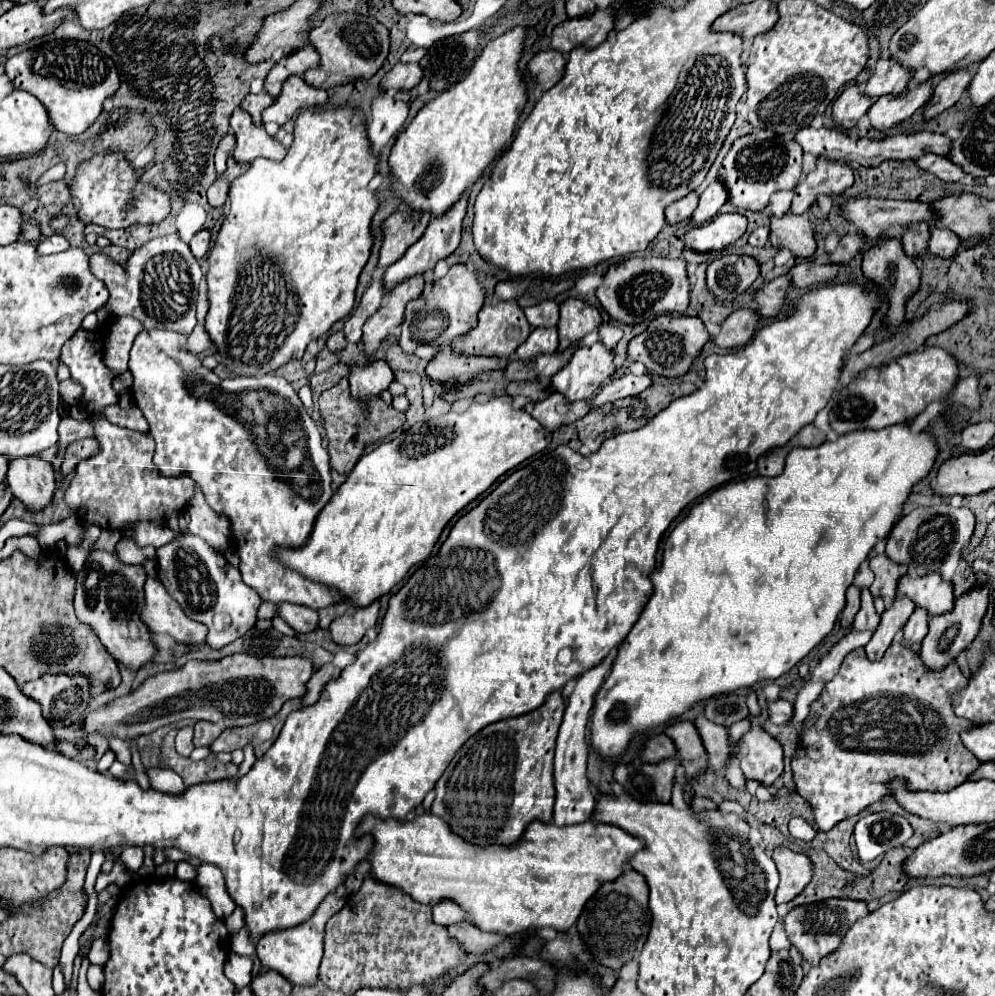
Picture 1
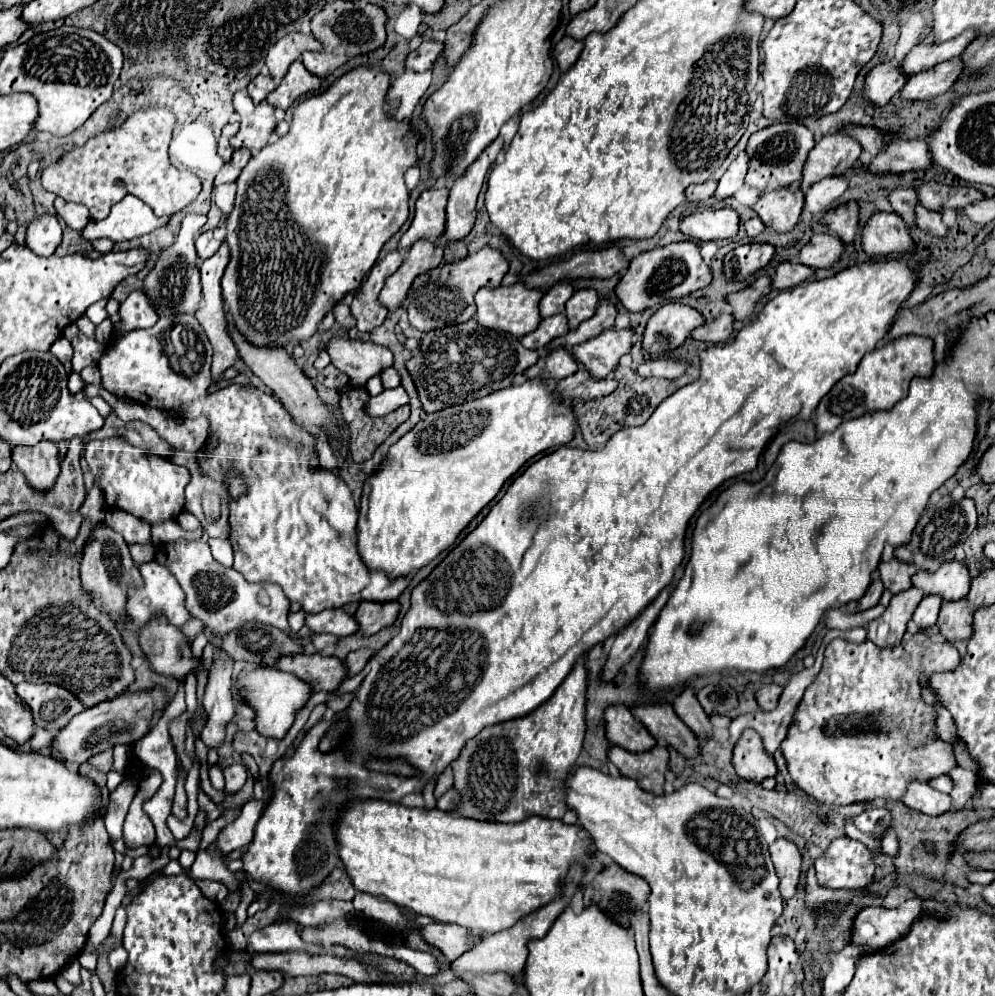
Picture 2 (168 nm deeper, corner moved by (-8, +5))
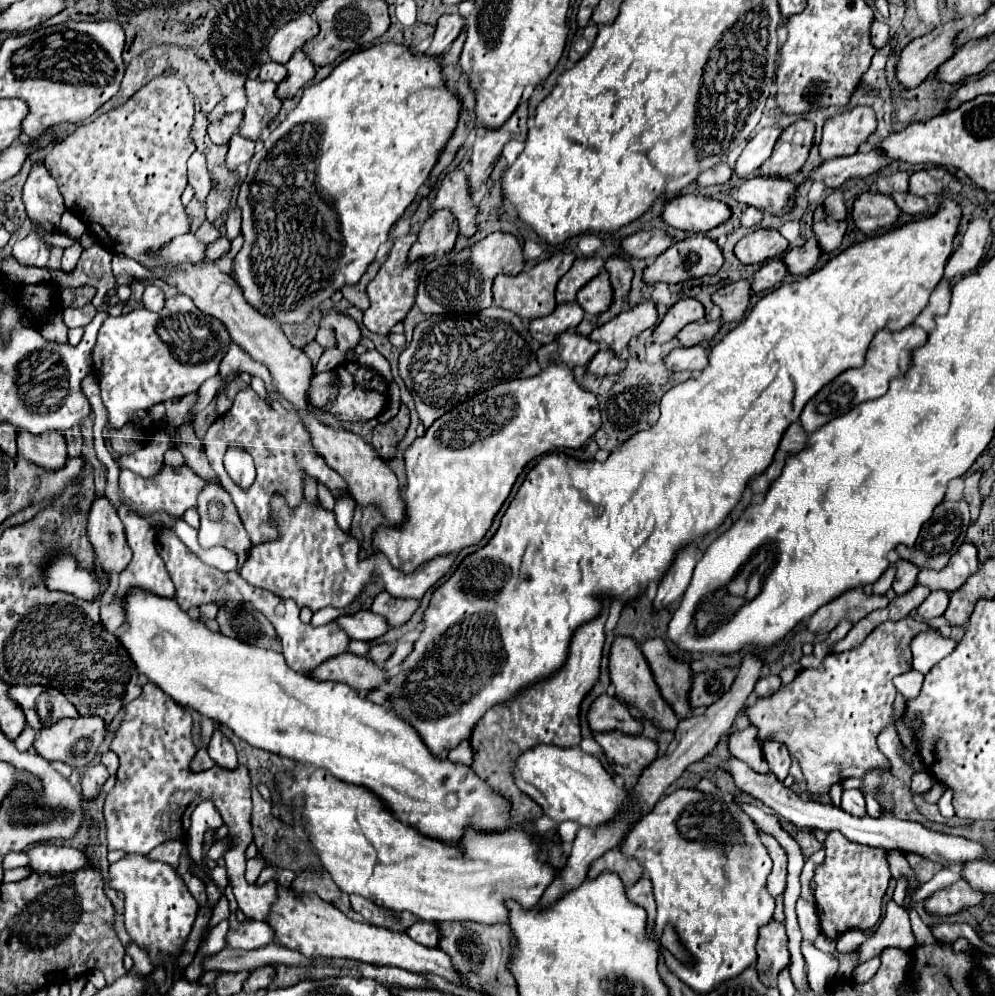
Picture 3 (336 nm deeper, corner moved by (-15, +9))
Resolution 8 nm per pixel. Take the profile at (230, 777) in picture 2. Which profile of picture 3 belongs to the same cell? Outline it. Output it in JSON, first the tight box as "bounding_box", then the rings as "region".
{"bounding_box":[104,682,276,920],"region":[[[152,682],[142,686],[142,694],[124,706],[124,720],[116,728],[110,750],[118,756],[120,766],[116,774],[116,786],[104,800],[104,820],[108,850],[150,854],[158,844],[166,840],[186,838],[190,828],[190,814],[202,800],[212,800],[228,826],[230,850],[224,854],[228,884],[238,902],[238,910],[248,920],[264,920],[272,902],[276,900],[274,882],[264,886],[248,884],[244,878],[246,848],[252,842],[252,802],[250,802],[250,776],[244,766],[236,770],[212,770],[192,774],[188,770],[194,758],[192,740],[192,716],[188,710],[176,706],[160,688]]]}

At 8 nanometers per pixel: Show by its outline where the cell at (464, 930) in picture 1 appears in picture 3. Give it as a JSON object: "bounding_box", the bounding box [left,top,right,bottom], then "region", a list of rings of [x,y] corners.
{"bounding_box":[406,920,438,948],"region":[[[420,920],[420,922],[412,924],[412,926],[406,930],[406,934],[408,934],[414,942],[418,942],[418,944],[422,944],[422,946],[430,946],[430,948],[436,948],[436,946],[438,946],[438,928],[436,928],[432,922]]]}

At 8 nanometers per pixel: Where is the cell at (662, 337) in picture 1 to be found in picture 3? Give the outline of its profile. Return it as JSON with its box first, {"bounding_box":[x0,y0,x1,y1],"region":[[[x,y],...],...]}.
{"bounding_box":[654,298,704,344],"region":[[[694,298],[678,300],[664,316],[664,320],[654,328],[654,342],[664,344],[672,340],[686,324],[698,322],[704,318],[704,306]]]}

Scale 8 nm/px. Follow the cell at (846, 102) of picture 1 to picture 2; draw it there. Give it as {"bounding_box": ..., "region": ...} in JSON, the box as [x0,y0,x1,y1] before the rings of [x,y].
{"bounding_box":[863,62,905,106],"region":[[[883,62],[865,74],[863,96],[873,106],[885,106],[893,94],[901,90],[905,76],[899,70],[899,64]]]}

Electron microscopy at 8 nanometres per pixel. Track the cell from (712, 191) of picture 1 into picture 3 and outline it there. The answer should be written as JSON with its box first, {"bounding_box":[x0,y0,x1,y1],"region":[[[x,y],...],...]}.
{"bounding_box":[736,126,782,176],"region":[[[768,126],[768,128],[762,128],[744,148],[742,156],[738,158],[736,162],[736,174],[738,176],[746,176],[746,174],[752,174],[754,170],[758,170],[764,160],[768,160],[768,156],[772,154],[772,148],[778,140],[778,136],[782,134],[782,128],[776,128],[776,126]]]}

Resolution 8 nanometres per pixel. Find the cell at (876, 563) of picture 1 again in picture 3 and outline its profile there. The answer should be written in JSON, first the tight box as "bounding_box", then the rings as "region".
{"bounding_box":[892,560,918,596],"region":[[[898,560],[896,562],[896,578],[894,578],[894,584],[892,584],[892,590],[900,596],[900,594],[906,594],[908,590],[912,590],[916,586],[916,578],[918,578],[918,568],[912,566],[910,562],[904,562],[904,560]]]}

